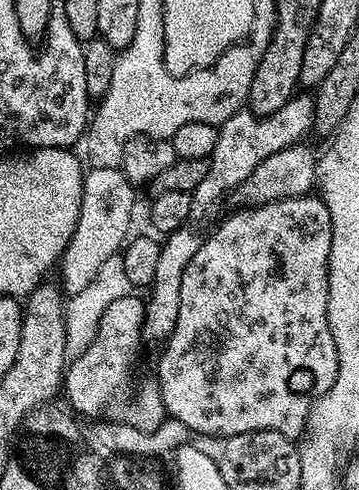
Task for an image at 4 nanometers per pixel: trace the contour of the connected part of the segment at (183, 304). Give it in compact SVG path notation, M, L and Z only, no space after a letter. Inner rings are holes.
M312 192L297 198L283 198L261 206L244 206L236 209L240 210L234 211L229 218L222 219L217 224L216 231L201 241L198 252L194 252L194 260L186 264L186 272L182 274L178 320L174 324L174 332L170 332L170 336L163 343L164 351L156 362L154 381L160 388L167 417L186 424L186 428L193 435L205 434L208 438L223 440L230 436L238 436L242 432L273 430L282 432L287 438L295 439L304 434L308 413L327 395L328 389L338 376L338 352L334 348L334 336L330 336L328 323L328 261L332 239L330 212L323 200Z

